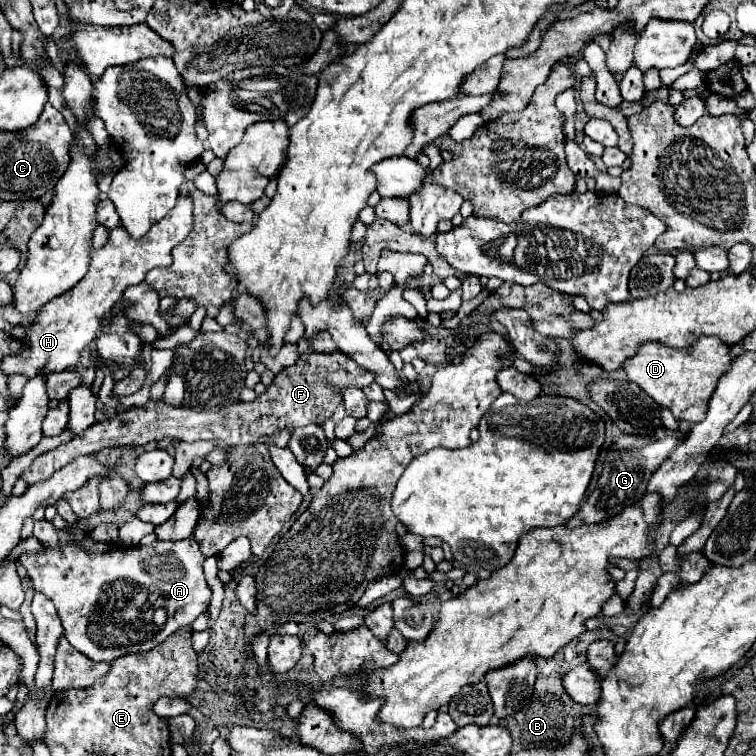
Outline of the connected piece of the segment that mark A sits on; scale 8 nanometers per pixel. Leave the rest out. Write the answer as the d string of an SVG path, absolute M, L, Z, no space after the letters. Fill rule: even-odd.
M35 521L33 535L45 545L43 553L25 553L19 557L21 565L27 569L29 579L35 591L45 593L55 603L59 619L65 629L65 639L81 653L85 653L93 661L113 661L125 653L139 653L149 651L175 633L183 625L191 625L209 605L211 589L203 577L203 561L205 555L193 539L185 541L153 541L151 545L135 545L135 547L121 547L121 545L107 545L87 539L87 535L79 529L63 529L57 531L49 521ZM105 583L141 583L141 619L133 617L131 621L115 619L113 613L107 609Z

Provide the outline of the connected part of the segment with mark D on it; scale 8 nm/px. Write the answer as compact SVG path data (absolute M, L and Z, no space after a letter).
M702 336L689 349L674 349L662 343L647 342L639 345L637 353L629 357L621 369L627 379L637 383L655 403L669 409L677 421L701 421L709 397L717 385L725 365L729 363L729 345L717 337Z

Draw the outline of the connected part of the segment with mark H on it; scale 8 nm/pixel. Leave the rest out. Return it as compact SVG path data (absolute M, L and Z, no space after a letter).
M177 197L175 207L161 219L155 221L147 235L141 239L133 239L123 227L115 227L109 231L109 241L101 249L93 249L89 273L73 287L69 293L55 297L39 311L35 323L27 329L27 343L23 353L17 357L5 357L1 363L1 371L5 375L25 375L35 377L39 371L55 373L71 369L79 363L81 351L97 337L101 321L105 313L121 299L121 293L129 285L137 285L145 281L145 275L153 267L169 267L171 265L171 249L181 243L193 229L193 203L191 197Z

